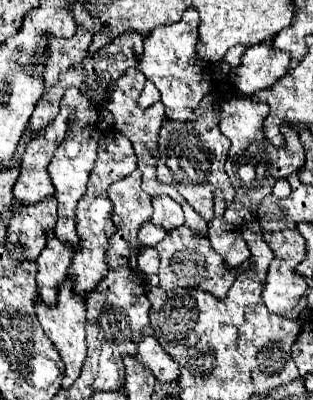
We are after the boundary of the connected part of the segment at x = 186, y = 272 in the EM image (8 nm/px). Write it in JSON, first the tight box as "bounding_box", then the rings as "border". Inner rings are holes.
{"bounding_box":[157,226,235,298],"border":[[[181,226],[179,230],[173,230],[167,234],[157,246],[160,256],[159,278],[161,278],[161,288],[163,290],[173,290],[173,288],[195,288],[203,290],[211,296],[223,298],[231,284],[235,282],[235,270],[227,270],[225,262],[215,250],[211,248],[207,238],[199,238],[191,228]]]}

